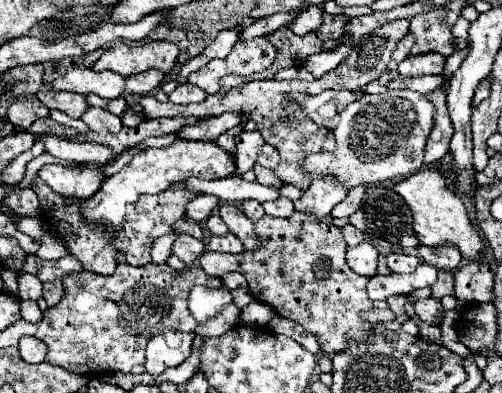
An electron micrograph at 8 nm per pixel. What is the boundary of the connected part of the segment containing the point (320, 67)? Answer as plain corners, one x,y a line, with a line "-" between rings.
348,41
348,43
338,45
338,49
334,49
334,51
324,51
324,53
312,55
310,59
304,61
304,67
306,67
314,77
322,77
324,73
336,69
336,65
352,51
352,47
354,47
354,45
350,45
350,41

